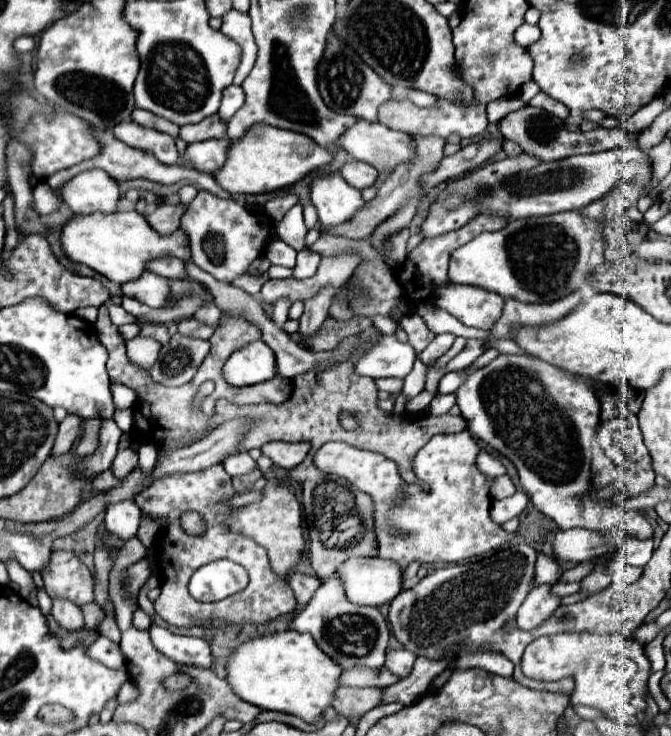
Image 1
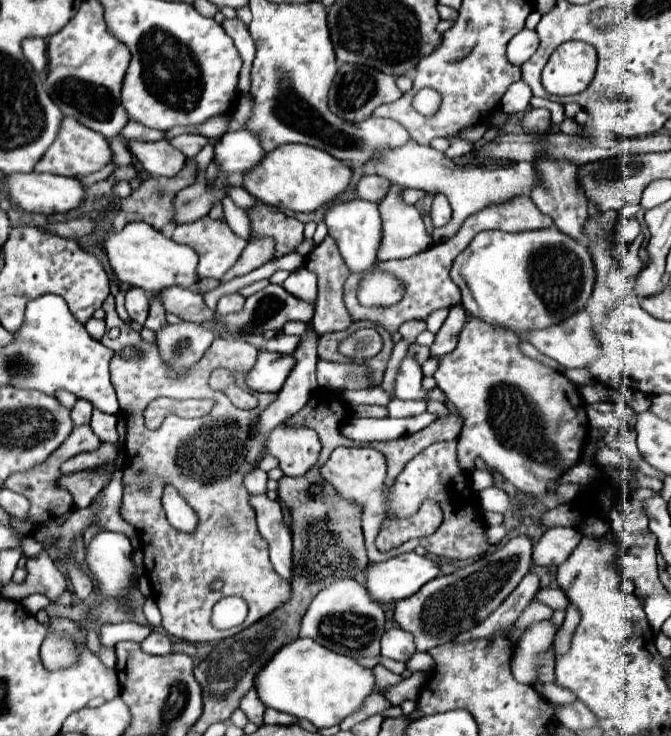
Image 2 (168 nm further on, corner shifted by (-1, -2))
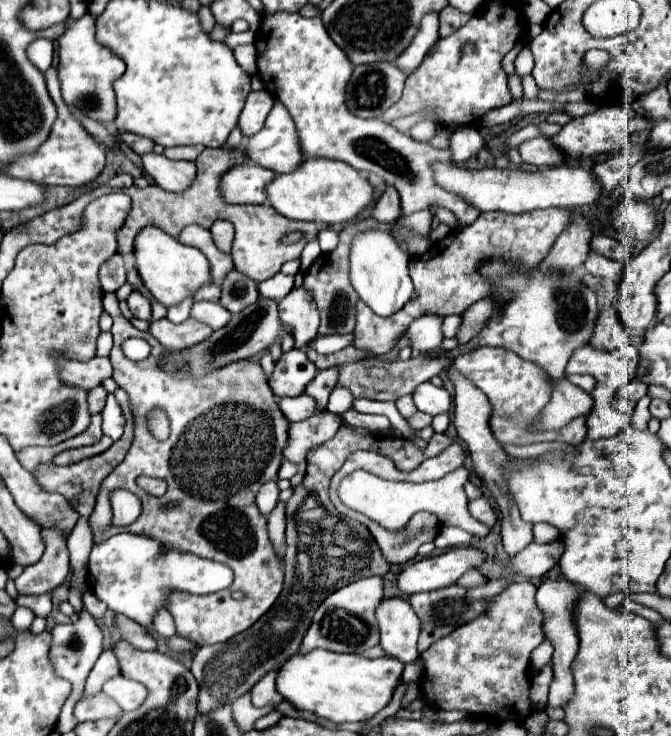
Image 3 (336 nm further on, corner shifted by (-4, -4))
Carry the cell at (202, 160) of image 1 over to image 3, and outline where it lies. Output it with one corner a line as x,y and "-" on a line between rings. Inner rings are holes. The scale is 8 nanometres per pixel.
275,101
263,129
245,141
243,151
249,161
275,173
293,171
303,161
295,125
279,101

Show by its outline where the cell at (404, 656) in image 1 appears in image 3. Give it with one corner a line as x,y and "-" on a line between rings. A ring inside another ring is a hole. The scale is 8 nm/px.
385,597
377,607
377,621
385,655
397,657
403,663
411,663
419,657
419,619
405,597

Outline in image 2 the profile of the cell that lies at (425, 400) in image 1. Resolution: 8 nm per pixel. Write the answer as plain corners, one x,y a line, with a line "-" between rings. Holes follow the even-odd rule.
394,399
394,401
390,401
388,411
390,411
390,417
416,417
416,415
426,411
426,403
424,401

